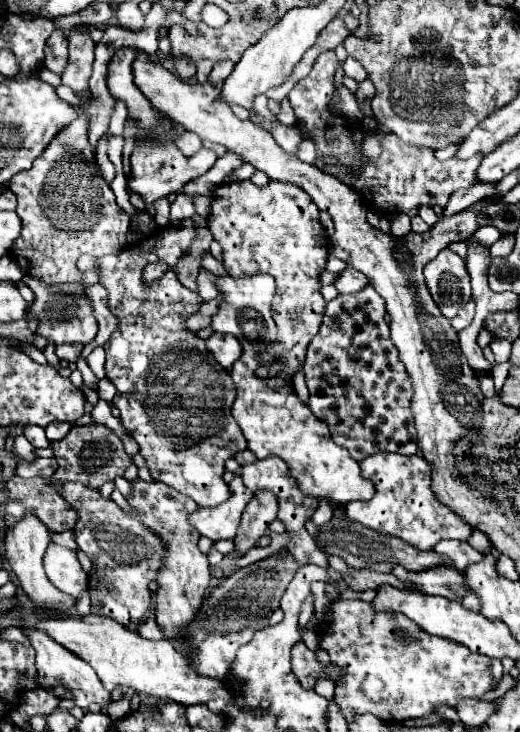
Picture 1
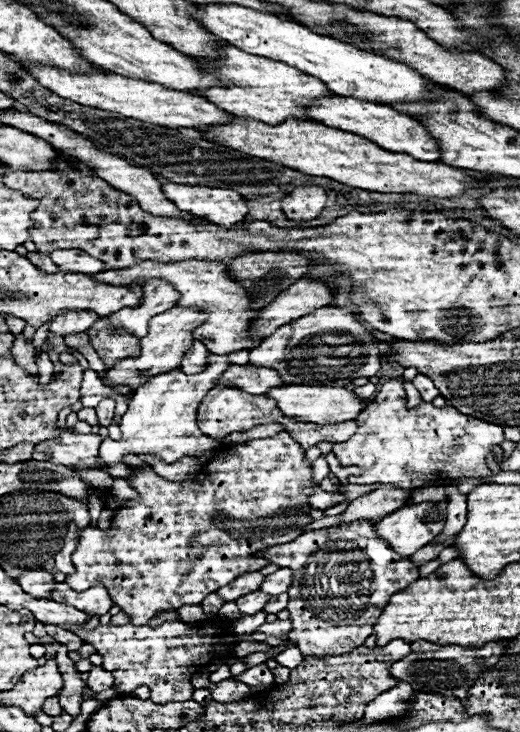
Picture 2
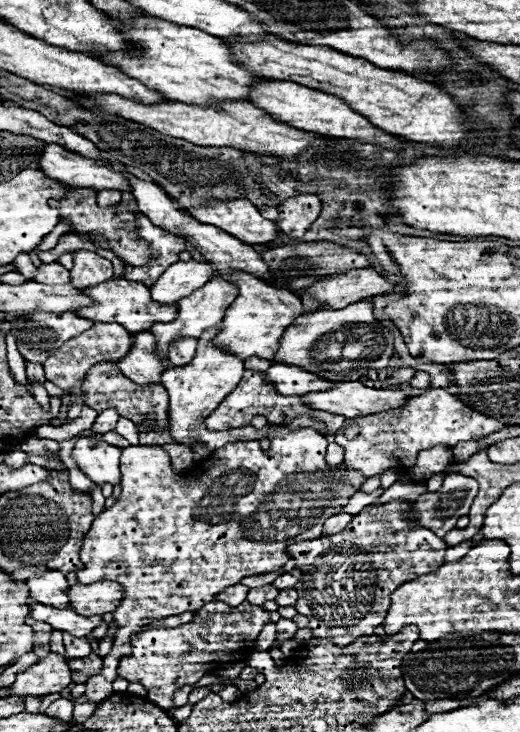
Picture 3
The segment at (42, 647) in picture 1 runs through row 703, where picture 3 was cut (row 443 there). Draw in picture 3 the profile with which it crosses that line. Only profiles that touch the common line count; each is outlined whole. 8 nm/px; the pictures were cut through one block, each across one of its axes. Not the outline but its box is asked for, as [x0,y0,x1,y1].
[72,438,120,484]

